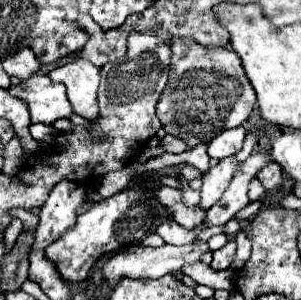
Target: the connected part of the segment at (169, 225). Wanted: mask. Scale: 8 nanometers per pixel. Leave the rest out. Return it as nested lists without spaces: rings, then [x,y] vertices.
[[[167,219],[157,228],[156,232],[163,238],[165,243],[183,245],[193,242],[205,228],[207,228],[207,225],[202,224],[189,231],[181,227],[173,219]]]

